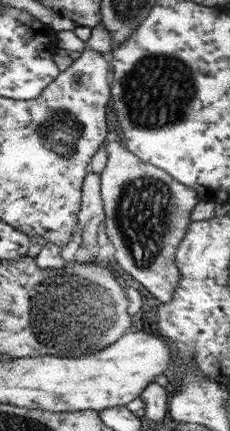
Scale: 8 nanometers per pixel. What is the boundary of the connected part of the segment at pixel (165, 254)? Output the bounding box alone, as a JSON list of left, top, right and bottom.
[99,139,201,303]

